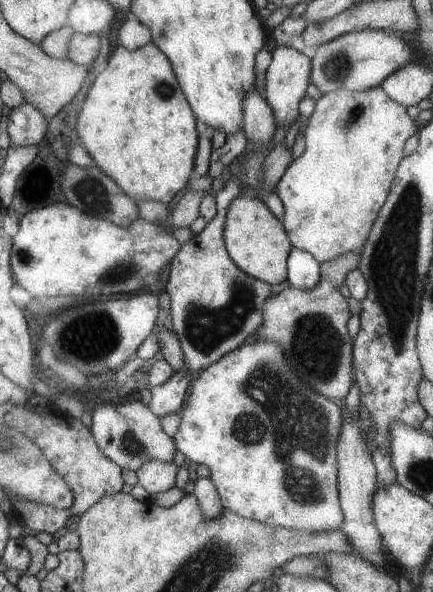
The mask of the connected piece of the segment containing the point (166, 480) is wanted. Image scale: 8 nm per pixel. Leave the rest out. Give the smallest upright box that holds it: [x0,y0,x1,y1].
[135,458,178,495]

